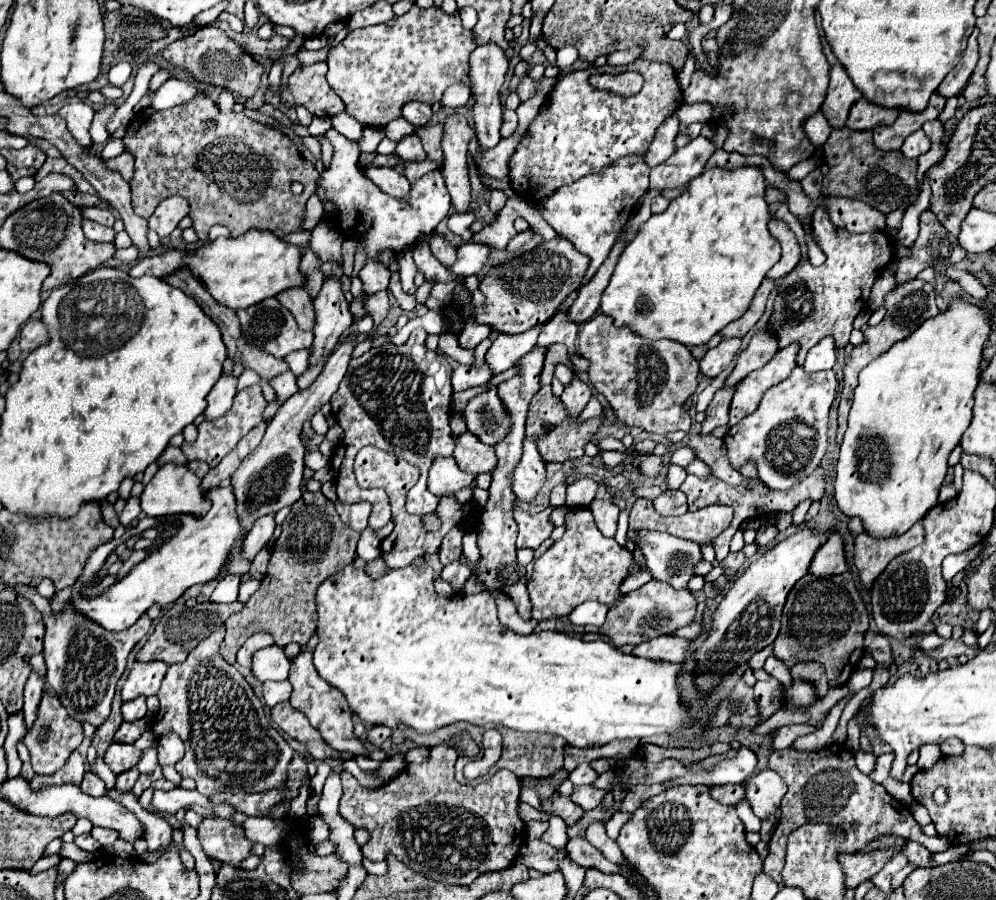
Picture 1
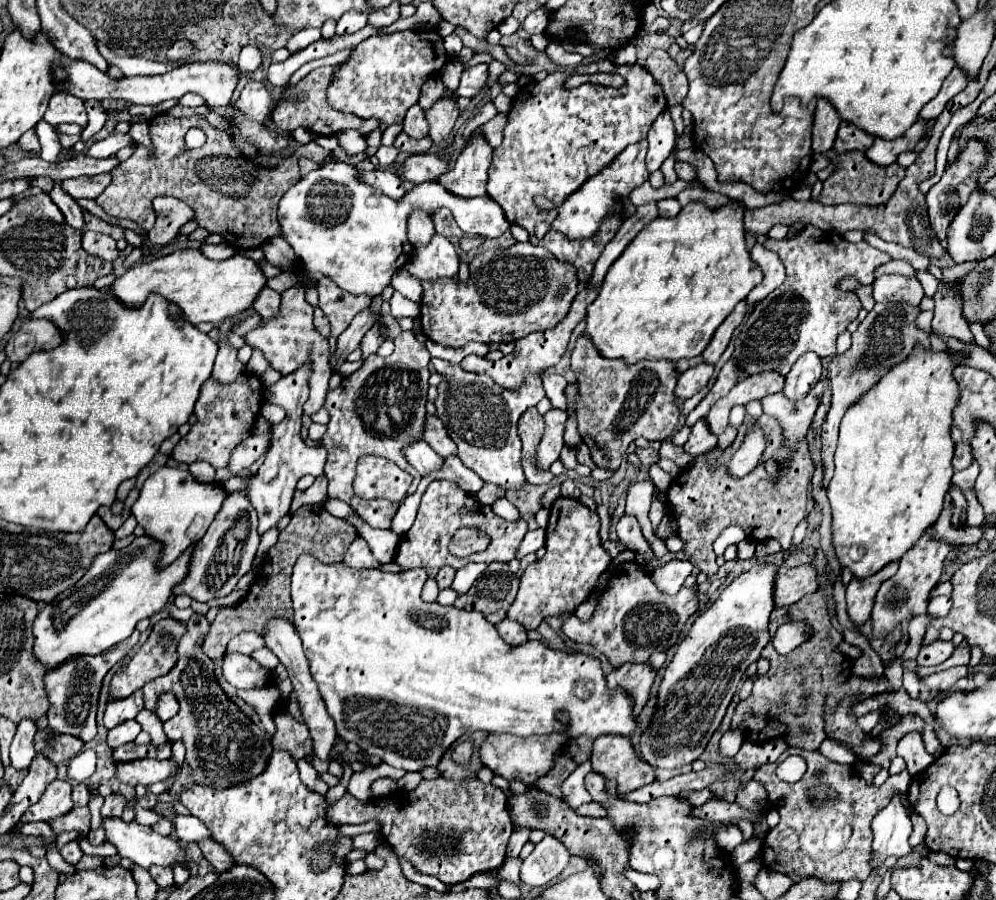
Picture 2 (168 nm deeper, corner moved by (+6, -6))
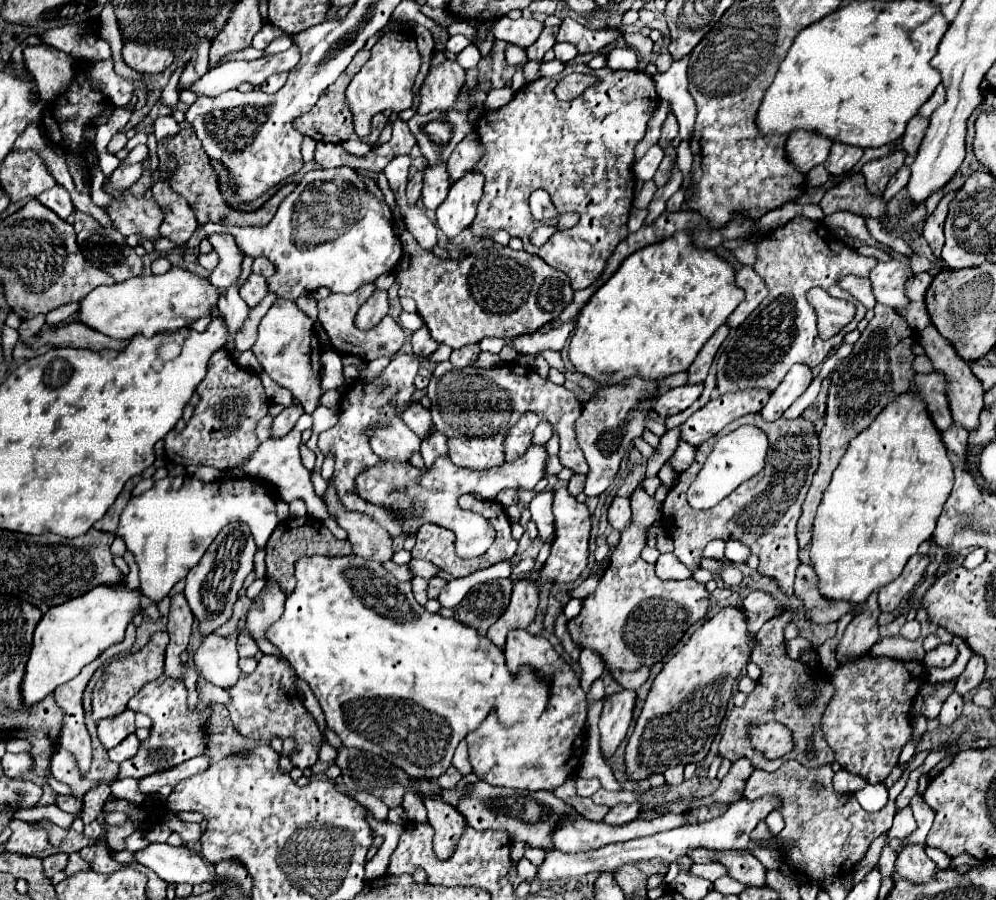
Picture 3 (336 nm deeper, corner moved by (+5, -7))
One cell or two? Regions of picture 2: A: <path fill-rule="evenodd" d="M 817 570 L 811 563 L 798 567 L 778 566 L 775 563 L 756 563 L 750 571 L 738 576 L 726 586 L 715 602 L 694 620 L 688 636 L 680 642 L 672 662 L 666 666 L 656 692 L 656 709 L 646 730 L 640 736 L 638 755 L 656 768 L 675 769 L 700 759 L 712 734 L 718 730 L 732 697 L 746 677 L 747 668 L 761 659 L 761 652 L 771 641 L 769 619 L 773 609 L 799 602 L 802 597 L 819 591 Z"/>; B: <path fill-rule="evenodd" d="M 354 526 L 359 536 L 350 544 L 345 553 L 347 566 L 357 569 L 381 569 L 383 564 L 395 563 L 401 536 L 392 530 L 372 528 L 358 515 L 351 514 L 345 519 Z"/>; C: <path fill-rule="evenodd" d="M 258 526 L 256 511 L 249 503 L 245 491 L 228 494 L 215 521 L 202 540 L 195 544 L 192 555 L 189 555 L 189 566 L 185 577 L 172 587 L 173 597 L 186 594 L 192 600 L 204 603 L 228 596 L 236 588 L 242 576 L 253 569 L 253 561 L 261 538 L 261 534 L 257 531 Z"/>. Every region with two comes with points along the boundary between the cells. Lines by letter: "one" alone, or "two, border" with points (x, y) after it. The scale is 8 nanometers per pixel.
A: two, border (779, 566), (772, 580), (773, 608)
B: two, border (359, 535), (369, 547), (372, 555), (381, 564)
C: one

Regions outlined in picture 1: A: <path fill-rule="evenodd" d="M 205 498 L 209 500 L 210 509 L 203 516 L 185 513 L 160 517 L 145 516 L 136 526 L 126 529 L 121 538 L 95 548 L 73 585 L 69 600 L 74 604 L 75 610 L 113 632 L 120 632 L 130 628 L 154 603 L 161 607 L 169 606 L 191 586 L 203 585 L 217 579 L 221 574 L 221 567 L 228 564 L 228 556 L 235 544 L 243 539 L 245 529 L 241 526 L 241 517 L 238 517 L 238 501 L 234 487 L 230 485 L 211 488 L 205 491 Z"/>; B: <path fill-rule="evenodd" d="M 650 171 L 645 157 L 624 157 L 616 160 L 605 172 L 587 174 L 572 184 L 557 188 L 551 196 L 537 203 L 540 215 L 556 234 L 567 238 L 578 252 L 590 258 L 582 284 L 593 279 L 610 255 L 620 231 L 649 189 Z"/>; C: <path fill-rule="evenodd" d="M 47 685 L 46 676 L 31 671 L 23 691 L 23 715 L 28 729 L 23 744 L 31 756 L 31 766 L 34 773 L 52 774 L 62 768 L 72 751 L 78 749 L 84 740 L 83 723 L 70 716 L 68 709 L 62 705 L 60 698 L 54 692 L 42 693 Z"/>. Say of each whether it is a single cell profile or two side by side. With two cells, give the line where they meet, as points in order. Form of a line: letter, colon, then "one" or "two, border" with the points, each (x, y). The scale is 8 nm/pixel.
A: one
B: one
C: two, border (43, 693), (38, 700), (36, 714), (28, 730)

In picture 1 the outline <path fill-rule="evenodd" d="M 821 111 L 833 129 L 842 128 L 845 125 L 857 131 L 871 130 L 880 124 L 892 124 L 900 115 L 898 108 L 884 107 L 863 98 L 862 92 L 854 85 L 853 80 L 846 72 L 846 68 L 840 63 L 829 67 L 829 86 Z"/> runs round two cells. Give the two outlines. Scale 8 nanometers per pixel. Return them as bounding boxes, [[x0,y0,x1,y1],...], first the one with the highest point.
[[821,64,862,129],[846,98,900,130]]

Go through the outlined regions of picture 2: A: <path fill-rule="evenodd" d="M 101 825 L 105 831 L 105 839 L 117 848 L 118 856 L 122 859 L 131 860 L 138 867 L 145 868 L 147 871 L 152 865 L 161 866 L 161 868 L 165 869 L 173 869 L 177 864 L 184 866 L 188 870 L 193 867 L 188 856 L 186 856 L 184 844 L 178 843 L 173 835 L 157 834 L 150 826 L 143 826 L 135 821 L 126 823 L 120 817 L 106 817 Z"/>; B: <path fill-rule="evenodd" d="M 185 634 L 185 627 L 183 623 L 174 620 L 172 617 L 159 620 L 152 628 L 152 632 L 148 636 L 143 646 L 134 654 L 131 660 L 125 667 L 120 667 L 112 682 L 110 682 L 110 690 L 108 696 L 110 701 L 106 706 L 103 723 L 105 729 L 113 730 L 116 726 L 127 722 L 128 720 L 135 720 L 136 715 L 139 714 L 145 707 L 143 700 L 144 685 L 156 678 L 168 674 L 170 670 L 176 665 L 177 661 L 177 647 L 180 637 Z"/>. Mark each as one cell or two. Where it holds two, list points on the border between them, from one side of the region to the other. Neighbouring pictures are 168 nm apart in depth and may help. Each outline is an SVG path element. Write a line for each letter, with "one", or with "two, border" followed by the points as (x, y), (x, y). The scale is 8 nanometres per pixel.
A: one
B: two, border (142, 689), (140, 688), (121, 699), (110, 701)

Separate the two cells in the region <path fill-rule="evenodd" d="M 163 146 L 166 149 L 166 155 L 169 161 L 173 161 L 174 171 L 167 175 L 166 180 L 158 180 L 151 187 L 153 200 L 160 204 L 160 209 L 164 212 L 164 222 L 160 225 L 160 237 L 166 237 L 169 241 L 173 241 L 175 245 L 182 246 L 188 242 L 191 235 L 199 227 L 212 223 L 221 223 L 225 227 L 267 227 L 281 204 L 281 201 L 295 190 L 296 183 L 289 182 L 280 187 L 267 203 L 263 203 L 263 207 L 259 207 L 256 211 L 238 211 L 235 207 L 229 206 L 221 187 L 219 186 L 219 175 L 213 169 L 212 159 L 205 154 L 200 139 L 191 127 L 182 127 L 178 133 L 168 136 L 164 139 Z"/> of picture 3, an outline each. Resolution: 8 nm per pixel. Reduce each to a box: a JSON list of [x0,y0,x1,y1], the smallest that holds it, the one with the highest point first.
[[163,126,296,228],[151,179,200,247]]

